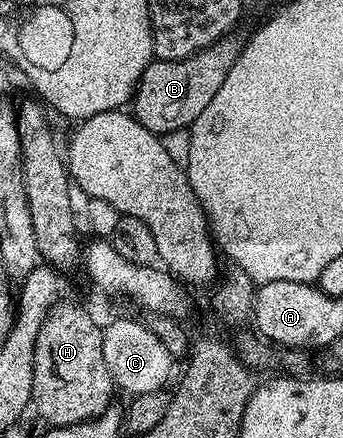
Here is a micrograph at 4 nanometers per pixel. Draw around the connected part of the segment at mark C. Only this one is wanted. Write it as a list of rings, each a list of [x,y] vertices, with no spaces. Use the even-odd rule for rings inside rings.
[[[115,318],[108,326],[102,327],[105,368],[109,368],[111,381],[127,393],[134,396],[154,390],[162,390],[171,378],[173,356],[169,348],[153,331],[150,325],[134,322],[131,318]]]

